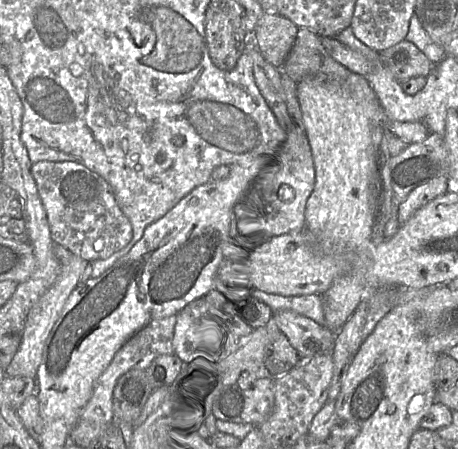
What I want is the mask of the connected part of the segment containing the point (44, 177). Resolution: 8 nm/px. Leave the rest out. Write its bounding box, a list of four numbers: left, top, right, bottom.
[31,161,130,262]

